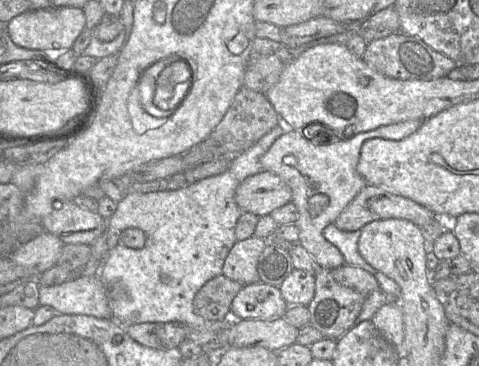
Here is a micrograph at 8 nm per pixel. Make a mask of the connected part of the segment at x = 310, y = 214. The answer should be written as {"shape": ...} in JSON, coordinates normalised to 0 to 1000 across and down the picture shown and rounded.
{"shape":[[[852,328],[802,342],[775,358],[754,361],[729,380],[689,383],[681,393],[660,391],[656,369],[639,369],[635,355],[589,366],[545,429],[549,464],[580,478],[608,516],[608,552],[618,563],[622,598],[614,609],[624,626],[628,667],[672,735],[697,738],[720,721],[710,686],[674,645],[674,628],[697,612],[716,571],[758,516],[766,497],[747,473],[745,451],[758,391],[770,380],[797,377],[839,383],[864,363],[887,328]]]}

